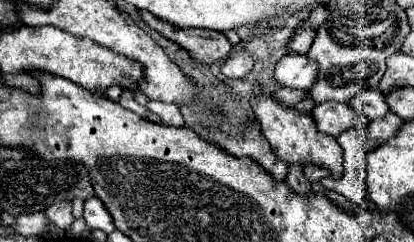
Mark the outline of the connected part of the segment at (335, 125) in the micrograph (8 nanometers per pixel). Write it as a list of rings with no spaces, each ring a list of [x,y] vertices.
[[[337,101],[319,103],[311,113],[315,117],[317,129],[331,137],[339,137],[343,131],[349,129],[359,129],[359,133],[363,133],[363,129],[367,127],[367,119],[353,113],[351,105],[347,103],[337,103]]]

